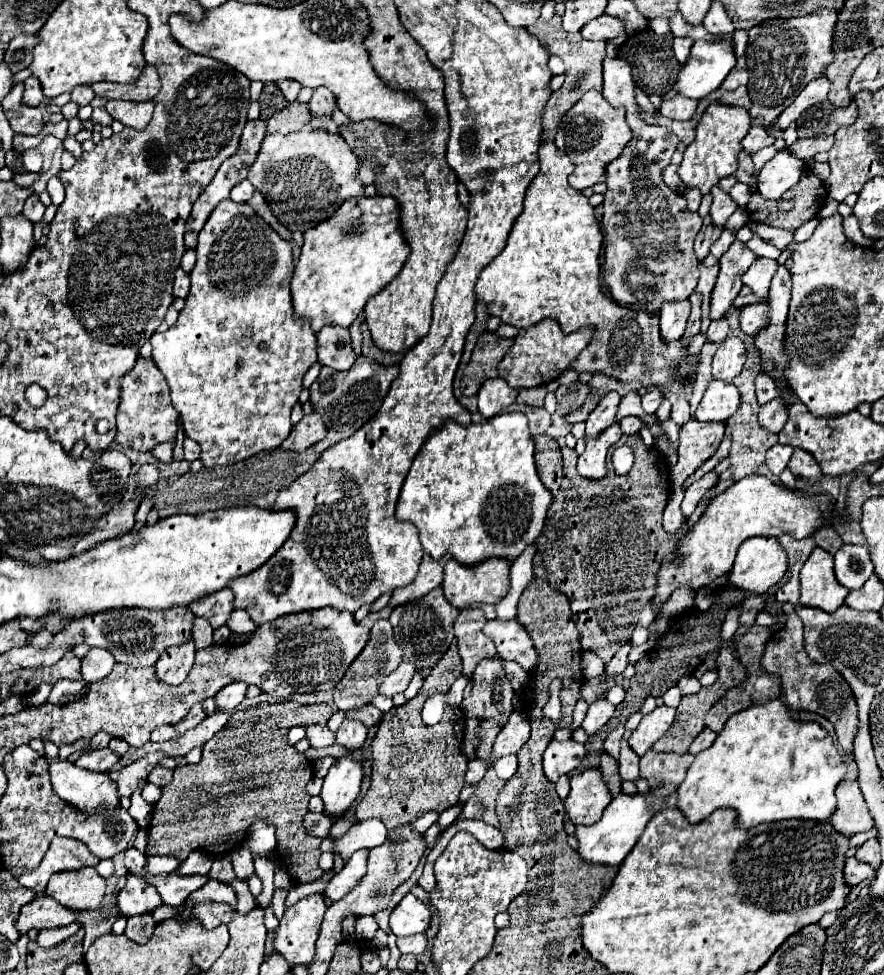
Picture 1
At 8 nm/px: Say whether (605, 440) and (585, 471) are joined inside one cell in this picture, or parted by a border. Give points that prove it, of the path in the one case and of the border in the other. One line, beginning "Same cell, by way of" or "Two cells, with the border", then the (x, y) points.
Same cell, by way of (599, 459)

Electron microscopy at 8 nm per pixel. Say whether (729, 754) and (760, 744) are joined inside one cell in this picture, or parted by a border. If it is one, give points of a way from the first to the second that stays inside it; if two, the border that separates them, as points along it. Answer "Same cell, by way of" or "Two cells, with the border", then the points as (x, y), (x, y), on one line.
Same cell, by way of (748, 759)

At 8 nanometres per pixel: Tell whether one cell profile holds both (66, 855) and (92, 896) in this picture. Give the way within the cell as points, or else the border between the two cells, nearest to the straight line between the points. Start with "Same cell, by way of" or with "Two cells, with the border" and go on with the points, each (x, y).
Two cells, with the border (48, 885), (49, 880), (52, 878), (52, 875), (55, 875), (56, 873), (79, 871), (80, 869), (85, 869), (86, 867), (95, 868)

